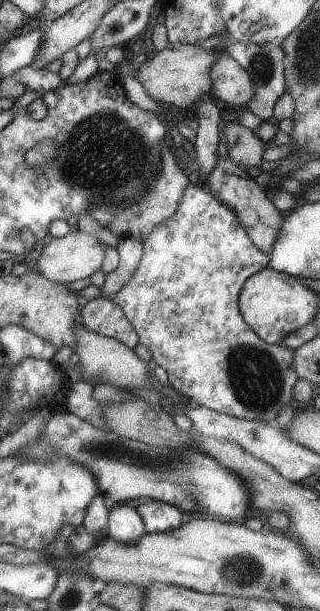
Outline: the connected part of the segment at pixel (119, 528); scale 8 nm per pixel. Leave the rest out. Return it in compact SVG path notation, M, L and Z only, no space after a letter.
M129 502L110 504L108 508L108 526L105 529L107 536L118 542L132 544L145 536L144 518L139 510Z

